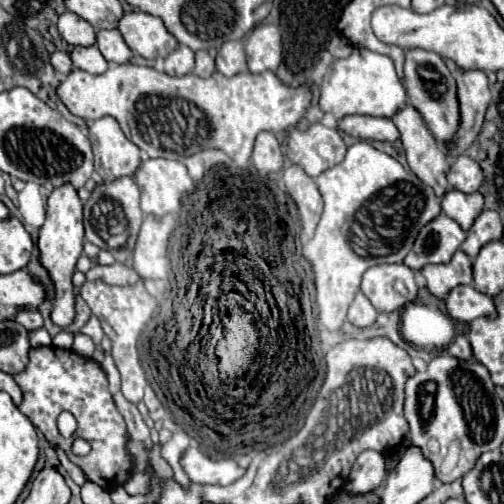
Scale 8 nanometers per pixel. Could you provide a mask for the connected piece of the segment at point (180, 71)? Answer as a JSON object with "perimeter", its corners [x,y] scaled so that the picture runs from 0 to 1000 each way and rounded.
{"perimeter":[[[357,91],[329,115],[329,147],[337,151],[369,151],[385,135],[385,103],[373,91]]]}

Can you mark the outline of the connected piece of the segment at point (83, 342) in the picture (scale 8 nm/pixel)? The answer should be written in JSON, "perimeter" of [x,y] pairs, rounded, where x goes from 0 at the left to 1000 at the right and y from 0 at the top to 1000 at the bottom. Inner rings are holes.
{"perimeter":[[[151,667],[143,694],[163,702],[163,706],[171,706],[171,710],[179,710],[183,698],[187,698],[187,679],[175,667]]]}

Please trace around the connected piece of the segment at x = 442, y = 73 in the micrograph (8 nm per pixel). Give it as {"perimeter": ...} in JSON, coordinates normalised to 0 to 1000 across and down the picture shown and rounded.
{"perimeter":[[[837,95],[810,99],[802,119],[802,171],[810,183],[813,210],[821,210],[837,226],[857,270],[873,286],[893,282],[913,254],[913,206],[905,190],[905,163],[889,143],[881,119],[865,103],[849,103]]]}

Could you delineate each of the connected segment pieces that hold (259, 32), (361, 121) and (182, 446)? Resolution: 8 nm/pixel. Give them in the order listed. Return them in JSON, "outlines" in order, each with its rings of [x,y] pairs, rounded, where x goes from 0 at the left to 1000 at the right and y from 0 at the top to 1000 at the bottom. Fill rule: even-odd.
{"outlines":[[[[544,48],[508,52],[488,75],[492,139],[512,147],[548,139],[560,123],[560,71]]],[[[683,230],[671,242],[671,254],[683,258],[690,270],[710,278],[770,278],[782,282],[794,274],[790,254],[774,234],[746,234],[746,230]]],[[[365,853],[349,857],[329,881],[321,881],[321,897],[337,897],[337,925],[341,925],[341,933],[345,933],[345,952],[349,952],[349,956],[361,952],[361,964],[365,964],[365,968],[373,968],[381,956],[373,952],[369,937],[361,933],[357,909],[361,909],[361,901],[373,893],[377,881],[381,881],[381,869],[377,869]]]]}

